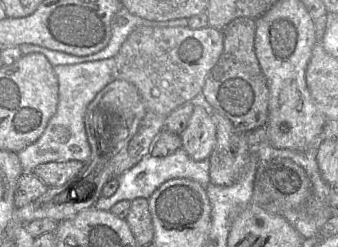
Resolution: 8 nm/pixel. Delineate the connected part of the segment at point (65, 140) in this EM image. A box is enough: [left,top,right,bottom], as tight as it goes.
[17,59,115,173]

